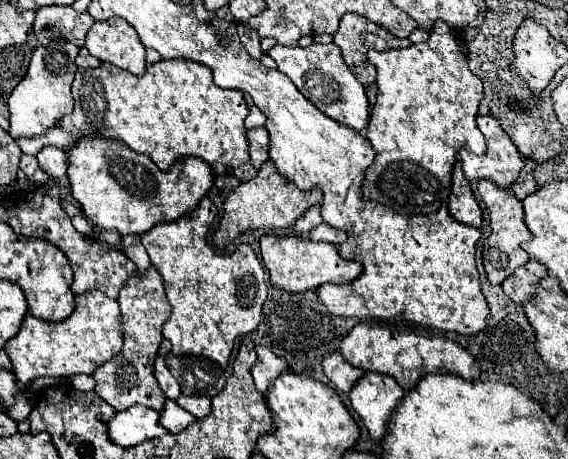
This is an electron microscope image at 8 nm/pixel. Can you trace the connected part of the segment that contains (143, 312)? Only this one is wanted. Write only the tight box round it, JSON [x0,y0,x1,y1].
[94,268,172,412]

